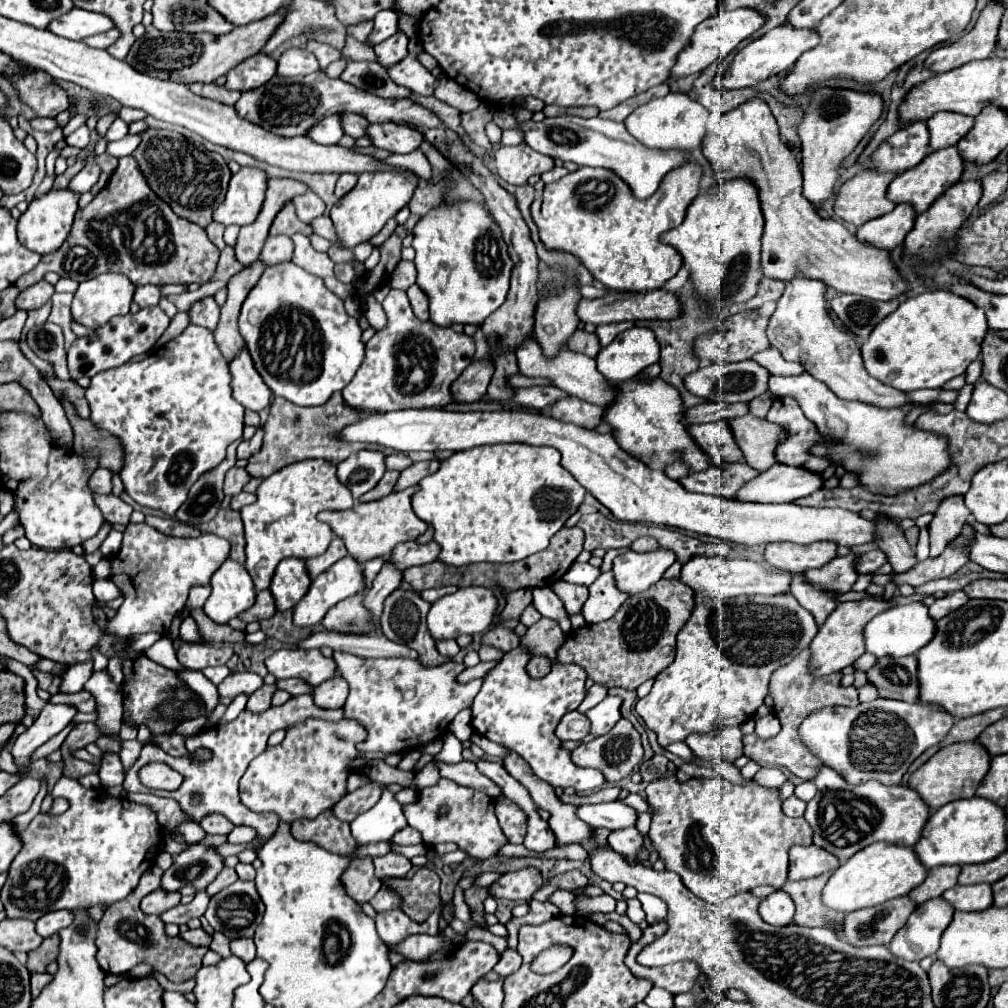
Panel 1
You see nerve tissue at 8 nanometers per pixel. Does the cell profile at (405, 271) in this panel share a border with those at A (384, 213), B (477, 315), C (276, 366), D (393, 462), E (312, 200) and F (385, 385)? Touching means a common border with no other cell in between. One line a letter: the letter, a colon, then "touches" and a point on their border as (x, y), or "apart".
A: apart
B: touches (416, 270)
C: apart
D: apart
E: apart
F: touches (399, 289)

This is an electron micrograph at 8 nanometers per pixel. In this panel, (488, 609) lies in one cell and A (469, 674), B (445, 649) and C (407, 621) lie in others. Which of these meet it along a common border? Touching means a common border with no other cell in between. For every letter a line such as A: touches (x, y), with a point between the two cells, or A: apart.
A: apart
B: touches (445, 638)
C: touches (427, 624)

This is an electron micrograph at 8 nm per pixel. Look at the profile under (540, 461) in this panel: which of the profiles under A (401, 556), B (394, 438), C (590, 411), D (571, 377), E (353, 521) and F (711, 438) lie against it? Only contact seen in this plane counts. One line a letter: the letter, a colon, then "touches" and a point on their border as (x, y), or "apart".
A: touches (438, 546)
B: touches (533, 445)
C: apart
D: apart
E: touches (413, 508)
F: apart

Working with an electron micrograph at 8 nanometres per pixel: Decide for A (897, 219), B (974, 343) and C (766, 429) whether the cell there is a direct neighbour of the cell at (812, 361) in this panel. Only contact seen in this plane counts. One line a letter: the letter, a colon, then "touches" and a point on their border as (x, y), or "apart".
A: apart
B: touches (873, 376)
C: apart

